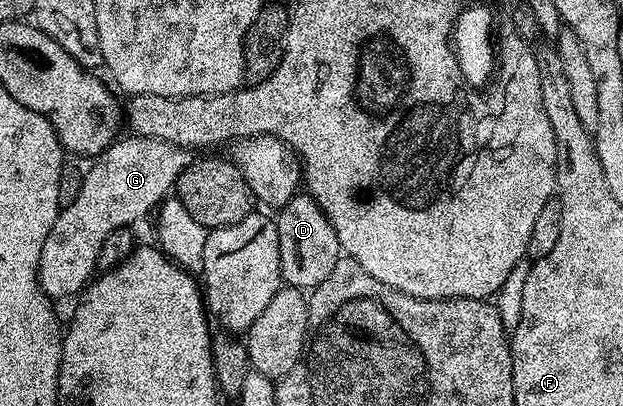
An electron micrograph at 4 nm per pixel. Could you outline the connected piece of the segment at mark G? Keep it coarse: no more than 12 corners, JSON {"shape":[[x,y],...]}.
{"shape":[[118,138],[84,172],[39,258],[48,298],[76,295],[108,234],[152,211],[195,160]]}

